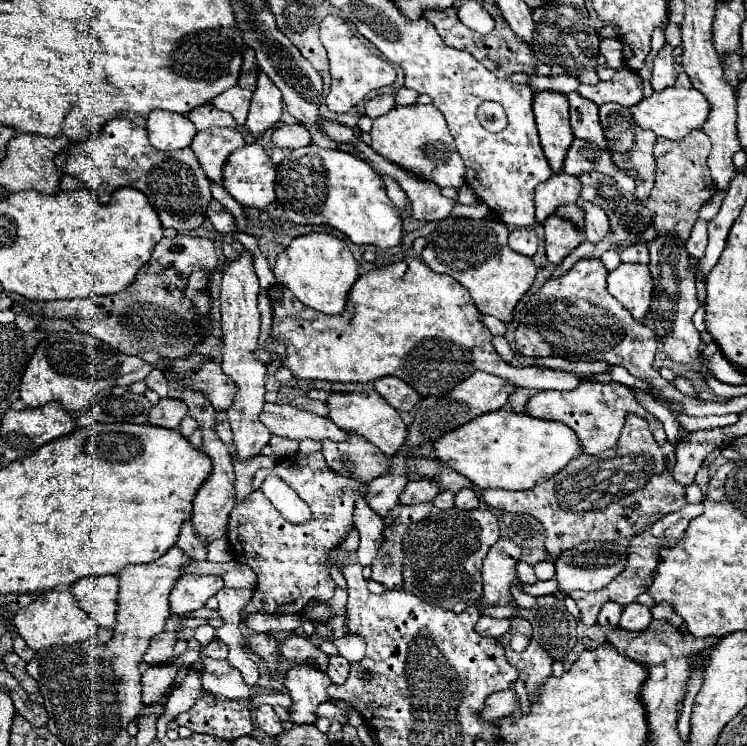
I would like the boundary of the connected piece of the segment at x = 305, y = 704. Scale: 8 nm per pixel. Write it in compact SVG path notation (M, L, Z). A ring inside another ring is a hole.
M312 664L292 666L286 676L286 688L292 698L290 722L294 724L314 724L316 708L322 702L328 702L326 688L330 678L326 672L320 672Z

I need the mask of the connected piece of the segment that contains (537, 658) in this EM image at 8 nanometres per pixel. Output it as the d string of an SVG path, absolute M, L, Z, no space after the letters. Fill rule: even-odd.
M516 618L512 620L512 628L500 636L500 646L504 648L504 656L508 660L508 664L512 664L514 668L518 668L520 672L520 678L526 680L526 690L528 690L528 696L530 700L536 698L536 690L540 690L540 684L552 676L552 656L540 648L540 644L532 638L532 626L526 622L526 618ZM516 632L522 632L530 638L530 644L526 646L524 652L514 652L510 648L510 638L516 634Z

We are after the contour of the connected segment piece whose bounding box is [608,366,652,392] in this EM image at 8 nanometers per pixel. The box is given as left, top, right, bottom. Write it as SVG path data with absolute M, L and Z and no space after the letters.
M610 366L610 368L608 368L608 374L610 374L610 380L612 380L612 382L622 382L622 384L628 384L630 388L636 388L636 390L642 390L642 392L650 392L650 390L652 390L646 380L634 378L626 368Z

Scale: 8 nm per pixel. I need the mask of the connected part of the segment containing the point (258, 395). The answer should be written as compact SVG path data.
M242 252L242 256L234 262L226 262L222 270L222 284L220 284L220 314L222 314L222 370L224 374L236 384L236 400L232 402L232 408L226 410L232 432L234 432L234 444L238 448L238 458L246 460L256 456L270 440L270 430L260 422L260 412L264 406L264 376L266 366L254 356L260 336L260 312L258 312L258 276L252 266L250 252Z

